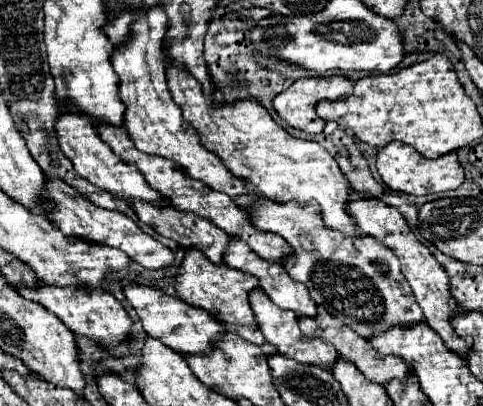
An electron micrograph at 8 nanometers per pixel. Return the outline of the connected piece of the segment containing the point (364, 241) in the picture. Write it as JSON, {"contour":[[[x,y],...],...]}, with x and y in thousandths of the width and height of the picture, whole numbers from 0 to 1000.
{"contour":[[[538,493],[518,537],[526,557],[584,581],[609,611],[609,626],[588,645],[592,670],[638,704],[658,754],[671,754],[687,783],[708,788],[749,833],[766,837],[803,808],[853,808],[878,793],[874,759],[857,739],[820,626],[766,581],[712,581],[675,562],[654,498],[621,507]]]}

